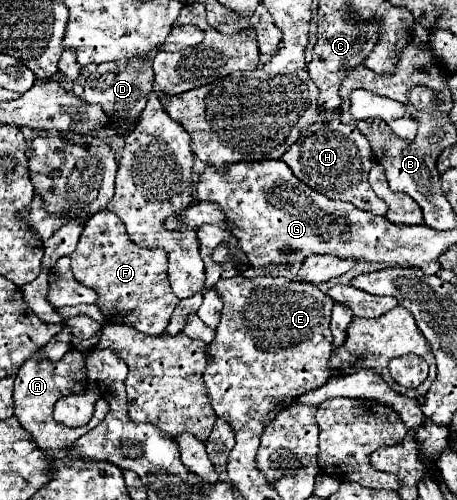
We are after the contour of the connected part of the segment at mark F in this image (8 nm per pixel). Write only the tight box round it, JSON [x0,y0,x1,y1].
[71,211,179,335]

